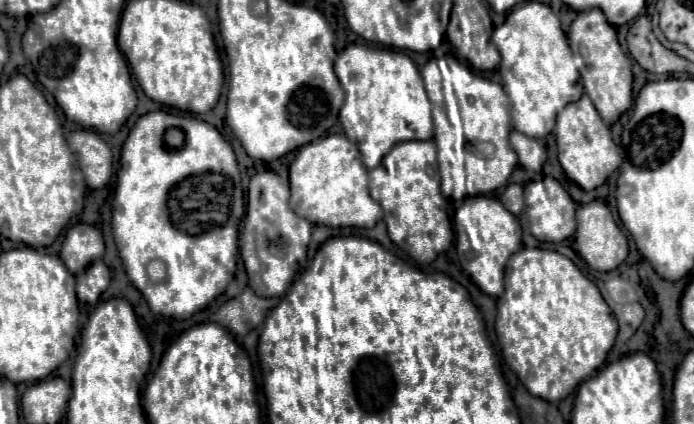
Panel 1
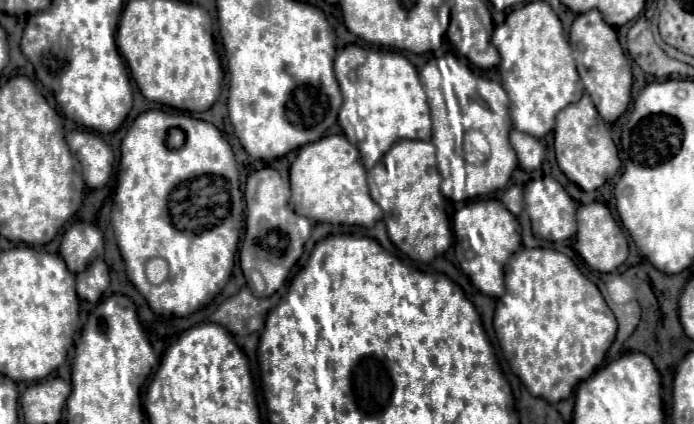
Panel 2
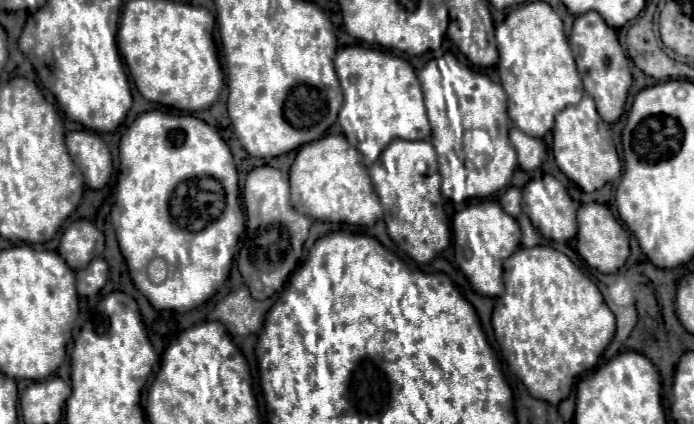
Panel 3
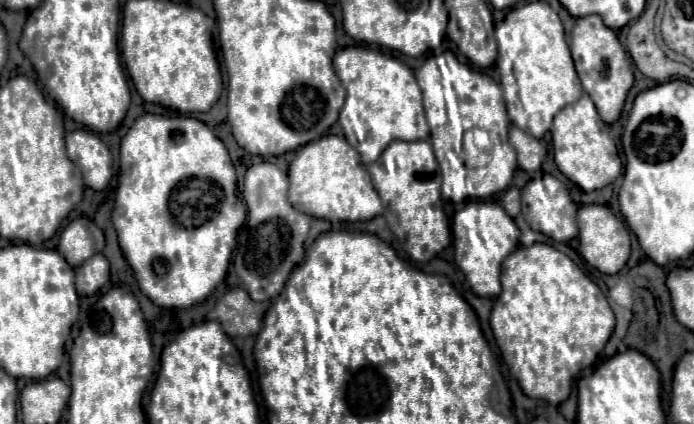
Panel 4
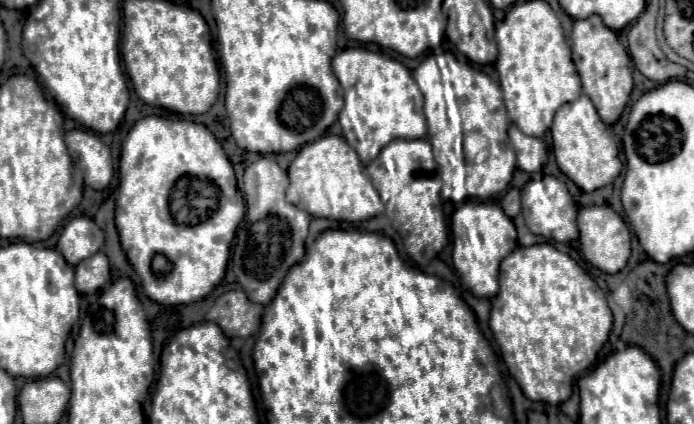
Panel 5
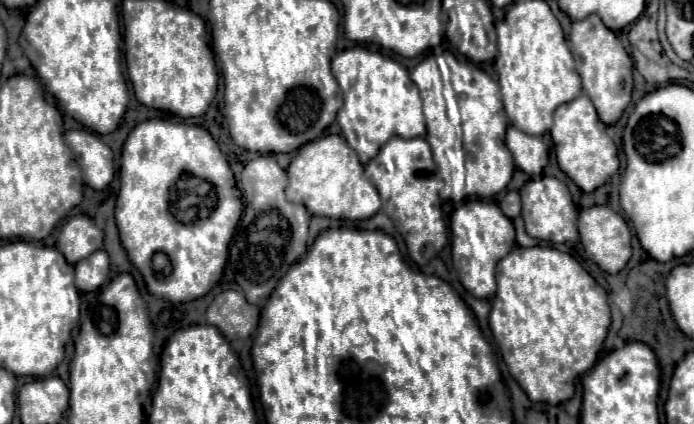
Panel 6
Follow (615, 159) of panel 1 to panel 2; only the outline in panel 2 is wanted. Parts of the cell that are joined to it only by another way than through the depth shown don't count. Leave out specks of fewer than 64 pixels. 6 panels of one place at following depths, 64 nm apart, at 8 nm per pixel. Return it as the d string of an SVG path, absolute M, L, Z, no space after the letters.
M584 94L578 102L566 106L556 116L554 128L554 150L556 162L568 180L576 182L584 192L592 192L600 188L606 180L618 174L622 165L614 140L610 136L610 124L606 124L596 112L588 94Z

